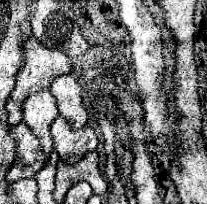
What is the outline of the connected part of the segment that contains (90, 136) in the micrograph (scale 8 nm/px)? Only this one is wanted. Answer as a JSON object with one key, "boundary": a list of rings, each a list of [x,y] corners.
{"boundary":[[[57,116],[55,122],[51,124],[51,136],[55,142],[57,154],[67,162],[81,160],[87,152],[97,150],[97,144],[99,144],[97,134],[89,124],[83,126],[81,130],[73,130],[63,116]]]}

